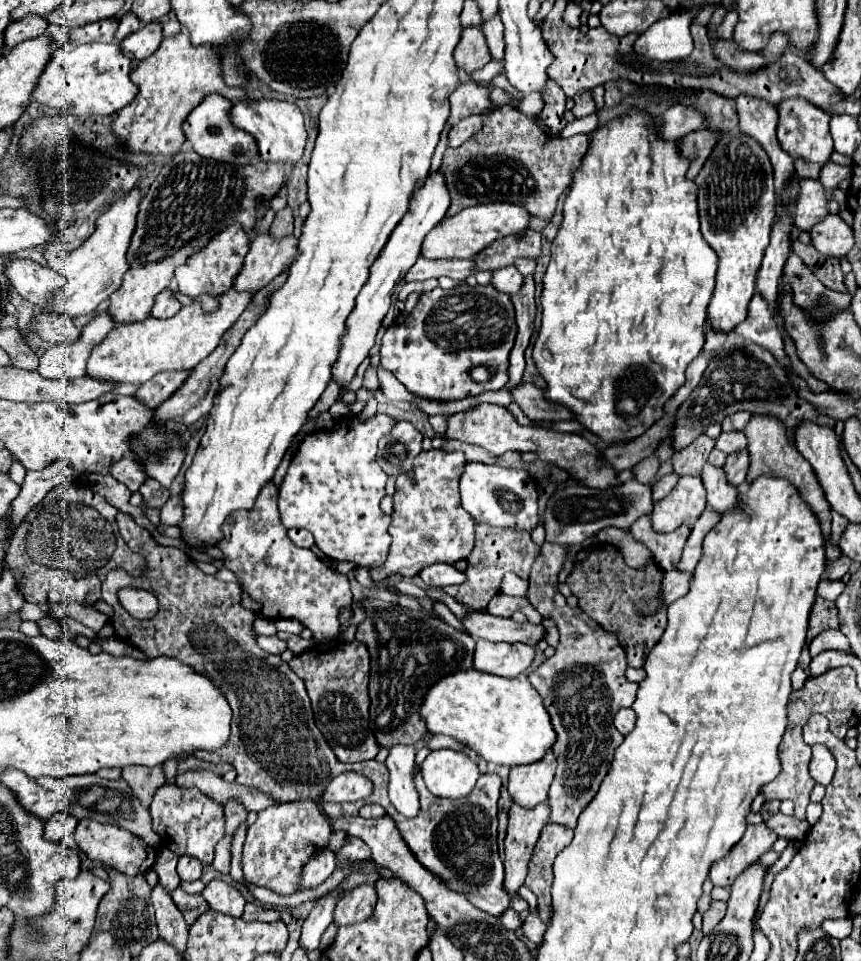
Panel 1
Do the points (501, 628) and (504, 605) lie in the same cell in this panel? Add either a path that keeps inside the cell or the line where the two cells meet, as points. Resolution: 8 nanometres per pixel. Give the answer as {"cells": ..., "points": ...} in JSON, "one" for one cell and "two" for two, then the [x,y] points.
{"cells":"two","points":[[486,611],[490,612],[492,615],[495,616],[511,618]]}

